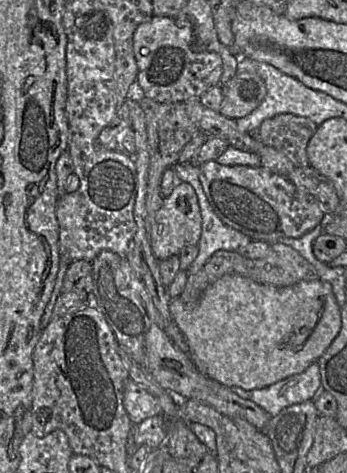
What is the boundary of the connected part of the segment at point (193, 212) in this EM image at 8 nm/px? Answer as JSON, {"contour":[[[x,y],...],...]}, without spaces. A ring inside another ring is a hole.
{"contour":[[[178,183],[171,194],[163,198],[161,207],[148,227],[152,252],[159,261],[178,255],[182,248],[198,243],[201,229],[202,217],[195,190],[187,183]]]}

